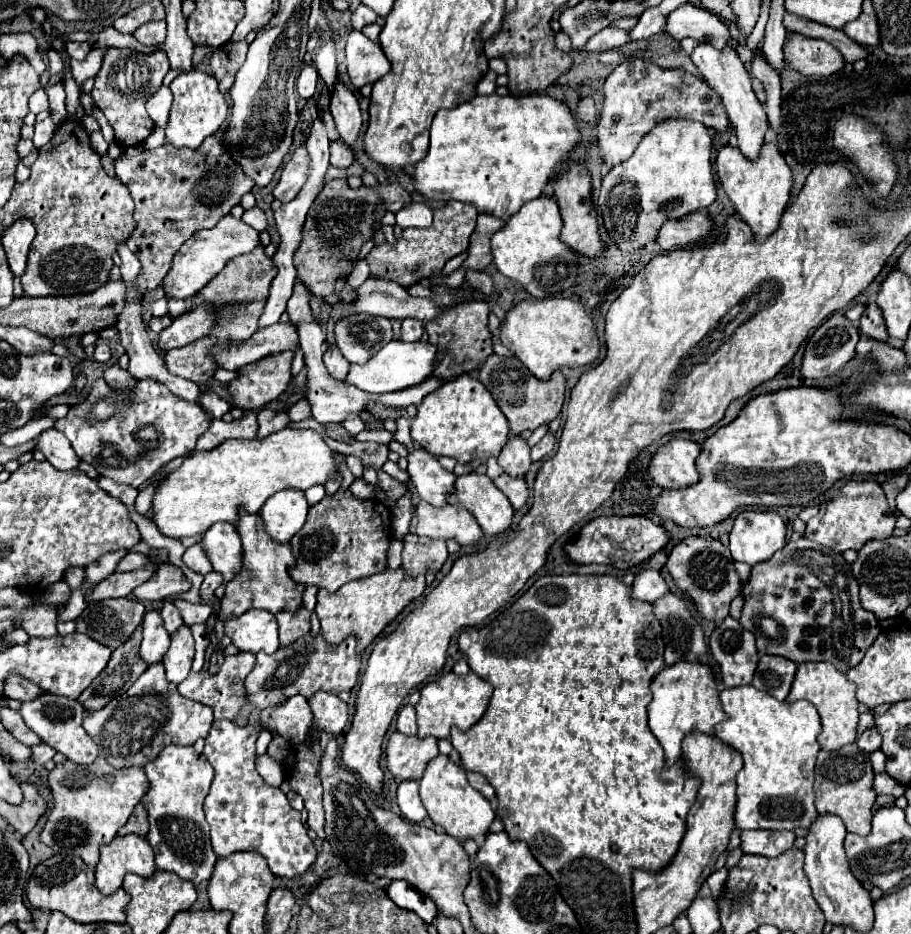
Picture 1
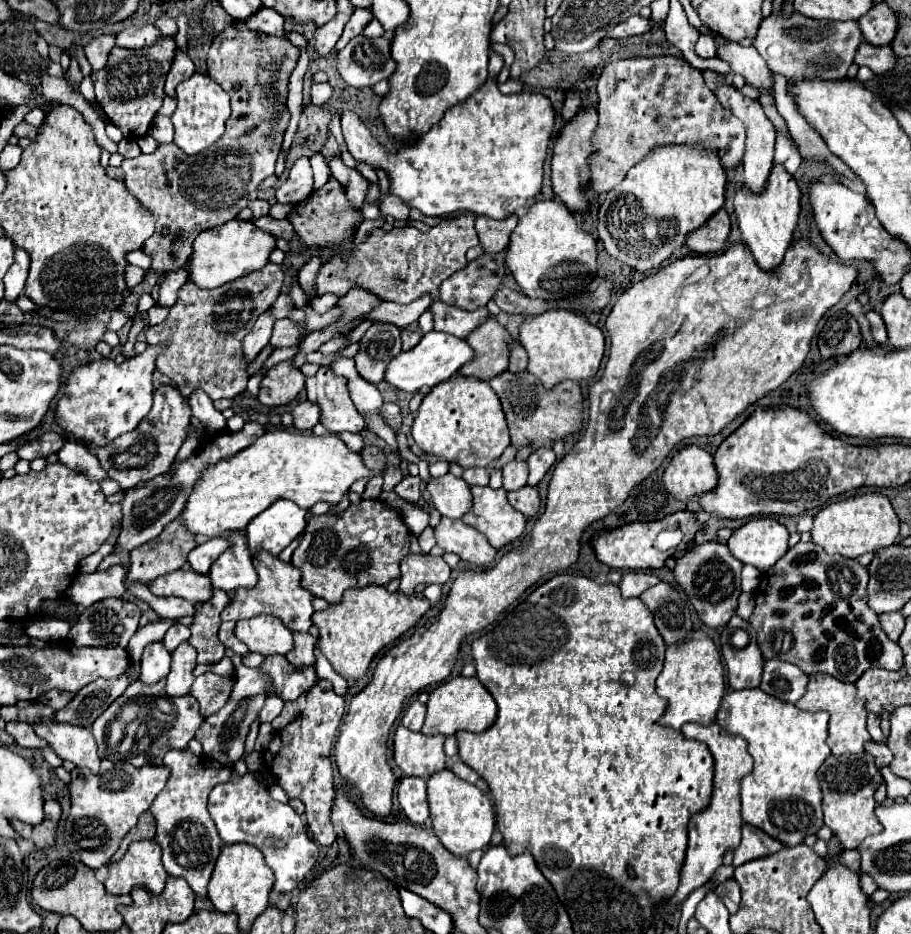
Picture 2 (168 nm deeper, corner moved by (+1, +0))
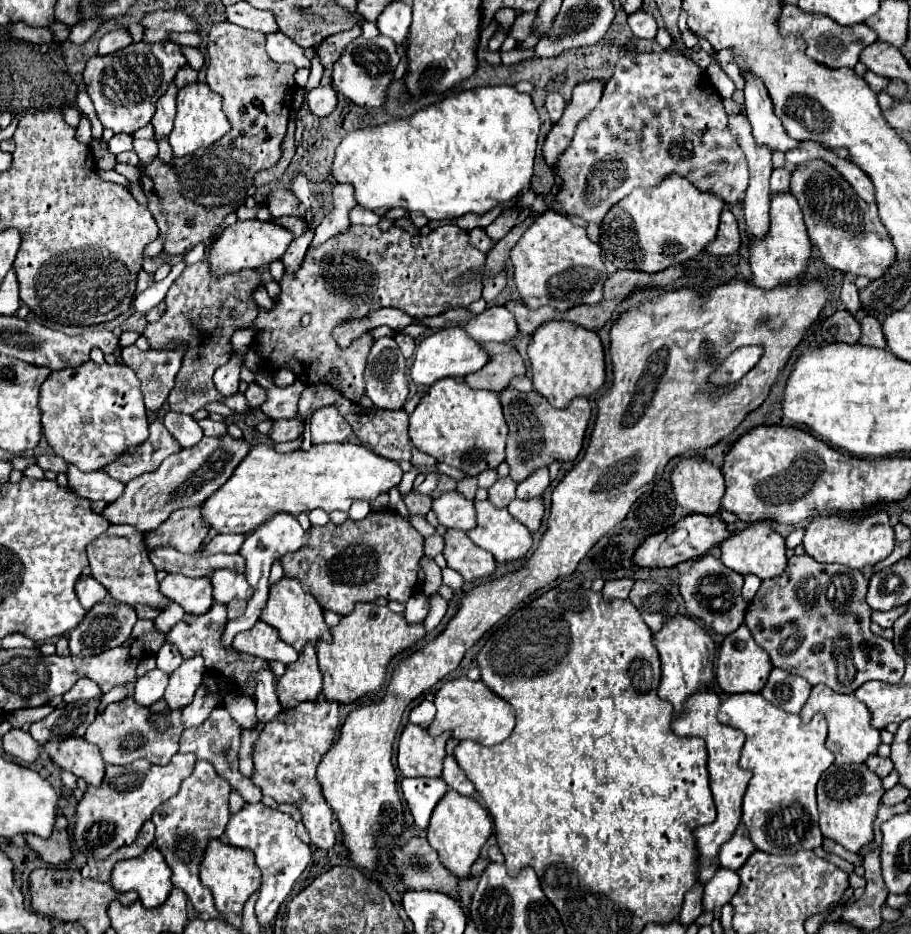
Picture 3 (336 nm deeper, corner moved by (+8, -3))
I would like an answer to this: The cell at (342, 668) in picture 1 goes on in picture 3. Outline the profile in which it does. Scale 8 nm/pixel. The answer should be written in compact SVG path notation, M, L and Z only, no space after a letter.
M217 706L211 716L197 728L185 728L181 734L181 748L179 752L191 752L197 756L197 760L209 760L217 774L223 776L243 798L245 802L261 802L263 794L261 788L253 786L253 782L239 774L239 744L241 744L241 726L231 718L225 706Z

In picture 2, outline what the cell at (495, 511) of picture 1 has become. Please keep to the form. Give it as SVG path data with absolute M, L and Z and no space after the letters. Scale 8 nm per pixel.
M472 487L472 495L474 507L464 515L464 523L480 531L494 549L502 549L522 537L526 517L508 503L504 489Z

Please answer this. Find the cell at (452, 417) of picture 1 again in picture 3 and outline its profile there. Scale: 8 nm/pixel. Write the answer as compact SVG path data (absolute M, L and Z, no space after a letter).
M443 378L429 388L409 418L409 436L419 452L429 454L467 476L497 468L505 460L507 424L497 392L473 390L461 378Z

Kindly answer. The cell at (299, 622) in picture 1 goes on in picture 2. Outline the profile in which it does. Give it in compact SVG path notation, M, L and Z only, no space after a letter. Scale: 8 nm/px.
M312 625L310 631L306 633L294 633L294 651L290 651L286 655L286 659L296 667L314 667L316 665L316 657L314 657L314 645L318 639L318 627Z

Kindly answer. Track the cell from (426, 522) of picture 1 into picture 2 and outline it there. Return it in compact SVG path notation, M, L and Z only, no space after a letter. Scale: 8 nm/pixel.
M442 519L434 529L438 545L446 553L456 553L462 561L488 567L496 559L496 549L470 525L460 519Z

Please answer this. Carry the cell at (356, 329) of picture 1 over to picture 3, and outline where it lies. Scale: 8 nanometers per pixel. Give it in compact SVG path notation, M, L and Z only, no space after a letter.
M391 336L373 342L365 366L365 392L377 408L399 410L405 404L409 376L407 362Z

